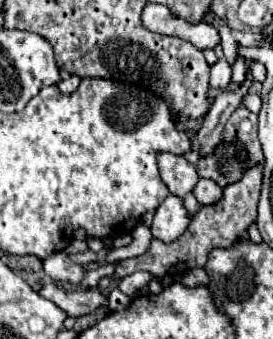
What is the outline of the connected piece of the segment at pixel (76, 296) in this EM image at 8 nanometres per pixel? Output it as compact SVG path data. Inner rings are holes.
M47 283L39 289L39 295L53 301L59 309L63 309L67 315L79 317L95 311L99 305L105 305L105 295L99 291L89 291L89 289L75 289L67 291L59 287L57 283Z

